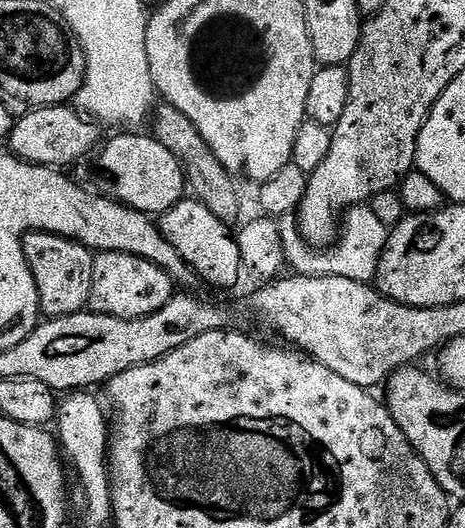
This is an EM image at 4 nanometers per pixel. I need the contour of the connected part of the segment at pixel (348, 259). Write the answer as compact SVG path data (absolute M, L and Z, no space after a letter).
M360 205L350 208L344 214L339 238L324 251L310 247L304 241L299 229L298 218L294 214L280 216L277 225L288 268L294 274L301 276L335 276L346 277L351 281L361 281L362 283L372 282L390 232L388 224L385 225L384 221L370 207Z

